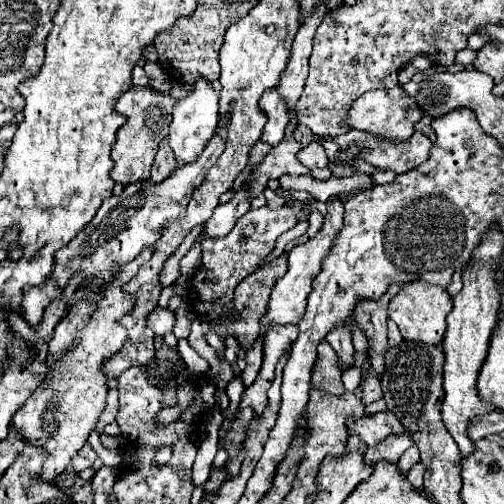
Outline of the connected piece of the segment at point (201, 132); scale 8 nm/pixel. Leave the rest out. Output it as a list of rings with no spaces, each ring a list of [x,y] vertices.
[[[196,79],[194,89],[182,97],[172,111],[172,123],[170,123],[170,147],[176,155],[178,165],[194,163],[200,151],[206,147],[206,143],[212,139],[214,129],[218,125],[218,93],[214,93],[212,85],[206,79]]]

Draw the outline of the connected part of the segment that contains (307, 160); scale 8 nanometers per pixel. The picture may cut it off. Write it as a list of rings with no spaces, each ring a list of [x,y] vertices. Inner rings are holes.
[[[312,141],[312,143],[306,145],[304,149],[300,149],[300,151],[298,151],[298,159],[300,159],[300,163],[304,163],[306,167],[320,167],[320,169],[322,169],[322,167],[328,165],[328,157],[326,157],[322,145],[316,143],[316,141]]]

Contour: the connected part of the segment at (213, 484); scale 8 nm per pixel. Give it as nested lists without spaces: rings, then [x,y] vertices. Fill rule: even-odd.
[[[218,469],[218,471],[210,473],[210,477],[208,477],[208,481],[206,481],[206,491],[216,491],[216,489],[220,489],[220,485],[222,485],[224,479],[226,479],[224,469]]]

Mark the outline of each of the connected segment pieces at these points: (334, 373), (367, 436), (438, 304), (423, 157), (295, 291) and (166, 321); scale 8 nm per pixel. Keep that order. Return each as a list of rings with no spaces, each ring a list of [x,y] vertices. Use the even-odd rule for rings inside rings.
[[[326,339],[320,341],[318,355],[320,355],[320,361],[318,361],[316,371],[312,373],[312,385],[320,387],[320,389],[324,389],[328,393],[340,395],[344,391],[344,385],[342,385],[342,379],[340,379],[342,371],[338,369],[336,353],[332,351],[332,347],[330,347],[330,343]]]
[[[380,411],[374,415],[362,415],[362,419],[348,419],[350,435],[358,435],[366,445],[376,445],[388,435],[402,433],[404,427],[390,411]]]
[[[416,281],[416,283],[400,285],[400,291],[390,299],[388,317],[400,327],[400,333],[404,339],[438,345],[444,337],[446,315],[450,313],[450,309],[452,309],[452,299],[446,293],[446,289],[428,285],[424,281]]]
[[[348,131],[338,137],[324,137],[334,141],[338,147],[352,147],[352,143],[360,143],[364,151],[360,151],[360,159],[368,161],[380,169],[392,169],[396,173],[406,173],[414,167],[420,167],[428,161],[432,141],[424,133],[414,133],[404,143],[388,143],[386,139],[368,139],[366,131]]]
[[[336,195],[332,199],[328,199],[328,213],[324,217],[324,225],[322,229],[316,233],[316,237],[312,237],[310,241],[306,243],[300,243],[296,245],[292,251],[290,251],[290,257],[288,257],[288,271],[284,277],[280,277],[276,281],[276,287],[272,289],[272,297],[270,297],[270,305],[268,305],[268,313],[264,315],[264,319],[260,321],[262,325],[262,335],[266,331],[266,327],[270,323],[298,323],[302,317],[304,317],[304,311],[306,311],[306,299],[312,291],[312,281],[314,277],[320,273],[320,265],[322,265],[322,259],[324,255],[328,255],[328,251],[332,249],[332,243],[336,239],[336,235],[340,233],[340,227],[342,227],[342,219],[344,219],[344,201]]]
[[[156,307],[150,315],[148,315],[148,327],[156,333],[156,335],[166,335],[172,331],[174,327],[174,313],[170,309],[160,309]]]

